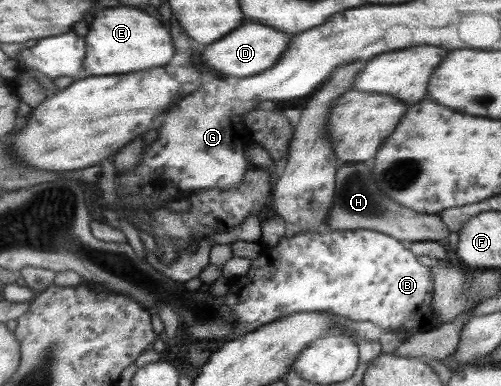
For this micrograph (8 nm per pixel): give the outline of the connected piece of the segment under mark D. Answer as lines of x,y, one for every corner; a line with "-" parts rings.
248,22
246,26
240,26
240,30
228,34
228,38
222,38
220,42
212,42
210,46
206,46
206,50
202,52
202,62
218,76
254,76
274,67
280,56
286,53
286,48
291,46
288,44
290,38
290,34
284,34
284,31
276,30
275,27

